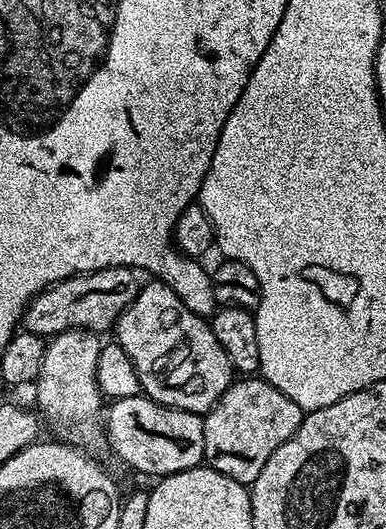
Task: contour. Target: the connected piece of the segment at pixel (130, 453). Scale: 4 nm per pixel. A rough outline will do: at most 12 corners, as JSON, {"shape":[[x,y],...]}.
{"shape":[[142,394],[104,410],[104,438],[142,474],[204,462],[203,415]]}

